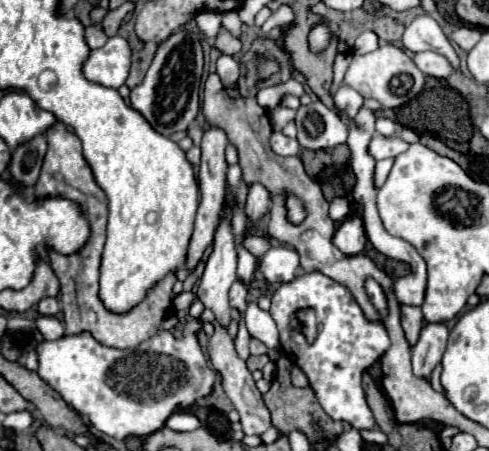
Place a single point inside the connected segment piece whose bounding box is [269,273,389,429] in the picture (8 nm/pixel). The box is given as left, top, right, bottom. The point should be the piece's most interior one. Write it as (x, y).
(334, 362)

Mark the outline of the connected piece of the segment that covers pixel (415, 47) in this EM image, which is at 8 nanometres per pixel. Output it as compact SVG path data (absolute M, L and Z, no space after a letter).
M421 15L417 19L413 19L405 33L403 33L403 47L409 51L437 51L441 55L445 55L455 69L459 69L459 59L457 53L453 51L451 43L447 41L445 33L441 31L439 23L429 17L429 15Z

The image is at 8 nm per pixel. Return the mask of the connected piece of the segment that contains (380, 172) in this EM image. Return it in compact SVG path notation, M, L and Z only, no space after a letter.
M383 159L383 161L377 161L377 167L375 167L375 181L377 181L377 187L381 187L389 175L393 167L393 159Z

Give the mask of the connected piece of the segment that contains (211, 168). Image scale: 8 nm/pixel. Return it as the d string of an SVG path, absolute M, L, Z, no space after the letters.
M205 123L203 131L203 141L201 141L201 169L199 169L199 191L201 191L201 201L199 201L199 211L197 211L197 221L195 221L195 231L189 243L189 269L193 271L197 261L201 259L203 251L213 243L213 233L217 229L217 221L221 217L223 201L225 201L225 171L227 171L227 161L225 161L225 147L229 139L225 131L217 125Z

